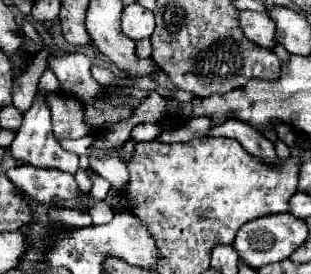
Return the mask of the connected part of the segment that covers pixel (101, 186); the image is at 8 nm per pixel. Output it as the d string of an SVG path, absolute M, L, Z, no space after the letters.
M87 169L86 173L92 182L90 194L97 199L105 200L107 193L111 188L111 184L94 171Z

